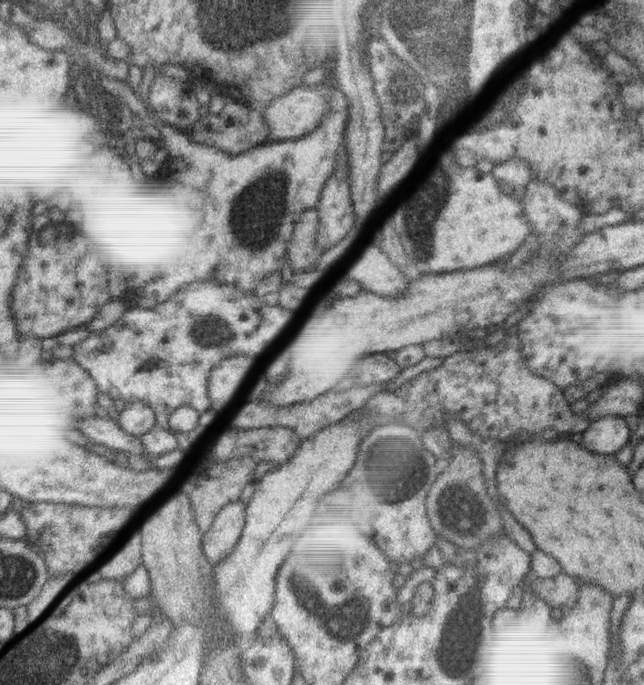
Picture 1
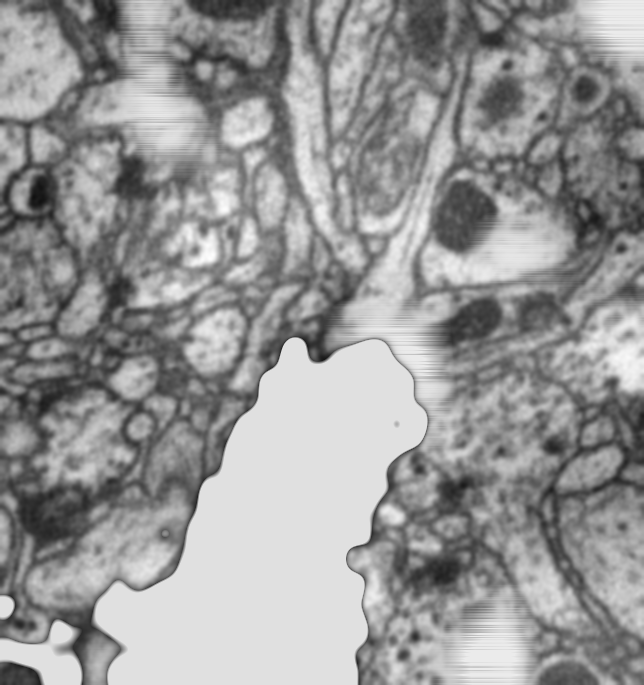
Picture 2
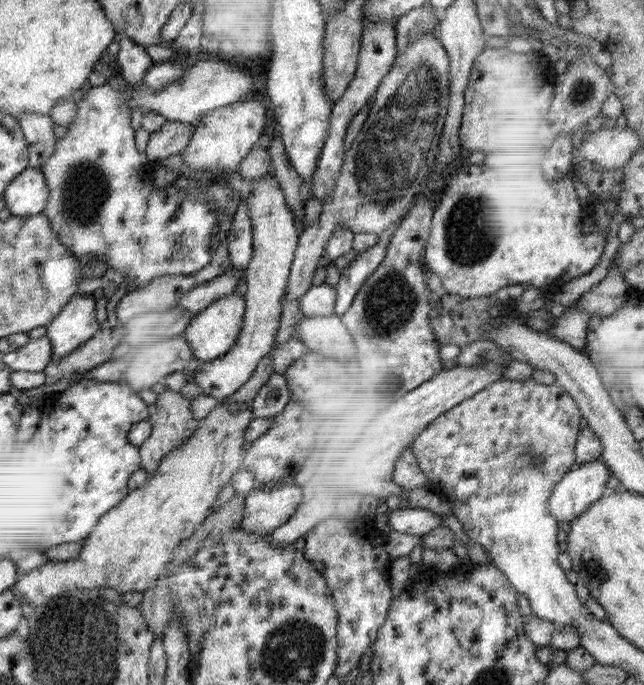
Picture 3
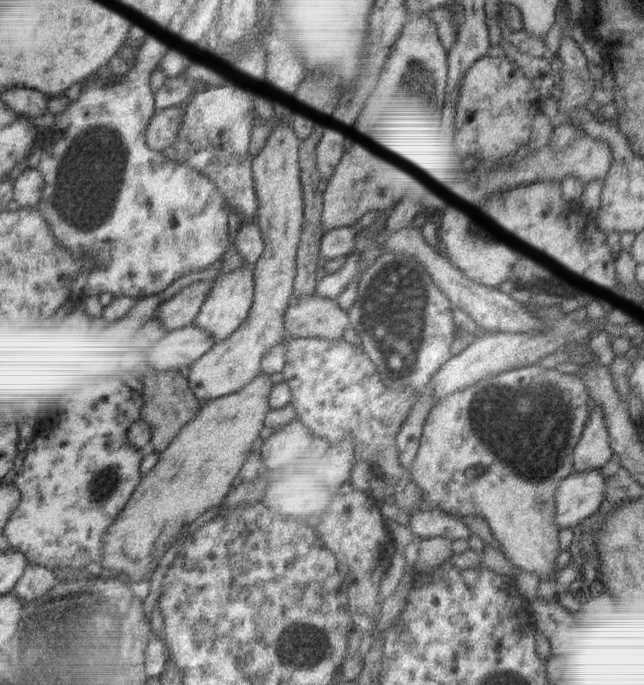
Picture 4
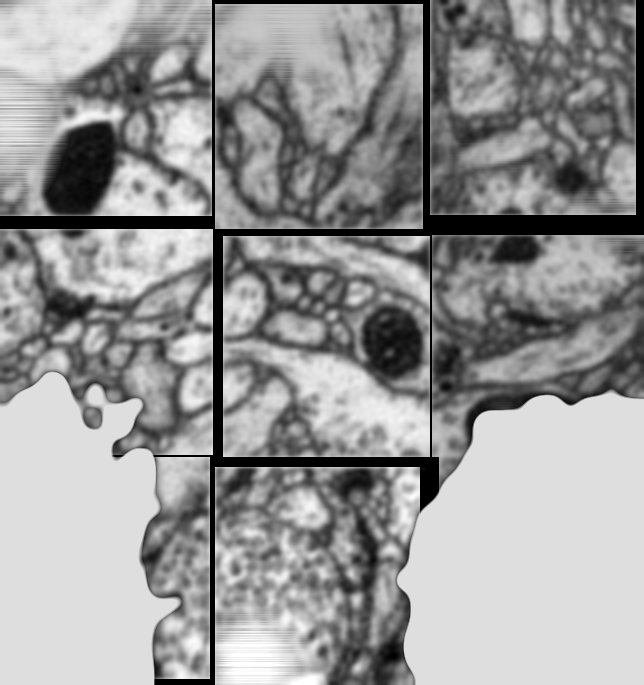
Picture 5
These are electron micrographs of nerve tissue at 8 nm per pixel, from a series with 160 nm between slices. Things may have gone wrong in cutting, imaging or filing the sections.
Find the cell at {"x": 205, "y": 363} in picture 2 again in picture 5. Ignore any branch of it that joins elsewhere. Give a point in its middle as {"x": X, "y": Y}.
{"x": 235, "y": 310}

